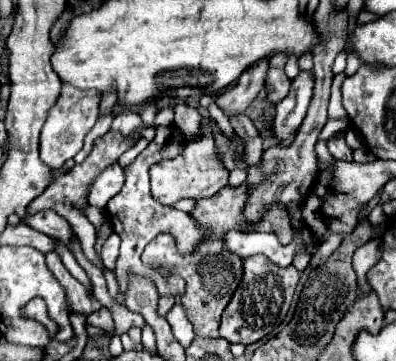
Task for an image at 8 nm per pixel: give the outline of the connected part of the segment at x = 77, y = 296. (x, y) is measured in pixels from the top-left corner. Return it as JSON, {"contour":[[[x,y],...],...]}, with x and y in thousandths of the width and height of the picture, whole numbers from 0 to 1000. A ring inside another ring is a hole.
{"contour":[[[141,698],[116,704],[116,731],[121,731],[126,753],[141,765],[141,776],[157,787],[182,864],[217,875],[217,870],[232,870],[258,853],[258,842],[232,814],[222,814],[222,803],[162,742],[162,731]]]}

